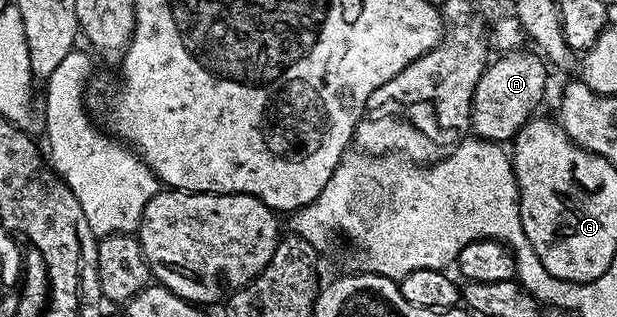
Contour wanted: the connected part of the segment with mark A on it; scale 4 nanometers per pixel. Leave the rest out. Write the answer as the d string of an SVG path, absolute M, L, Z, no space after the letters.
M520 48L515 52L499 55L496 58L498 60L493 59L480 76L472 99L470 117L471 131L479 139L499 144L505 143L504 140L511 141L522 125L538 110L536 108L546 90L548 66L539 53L524 51Z

